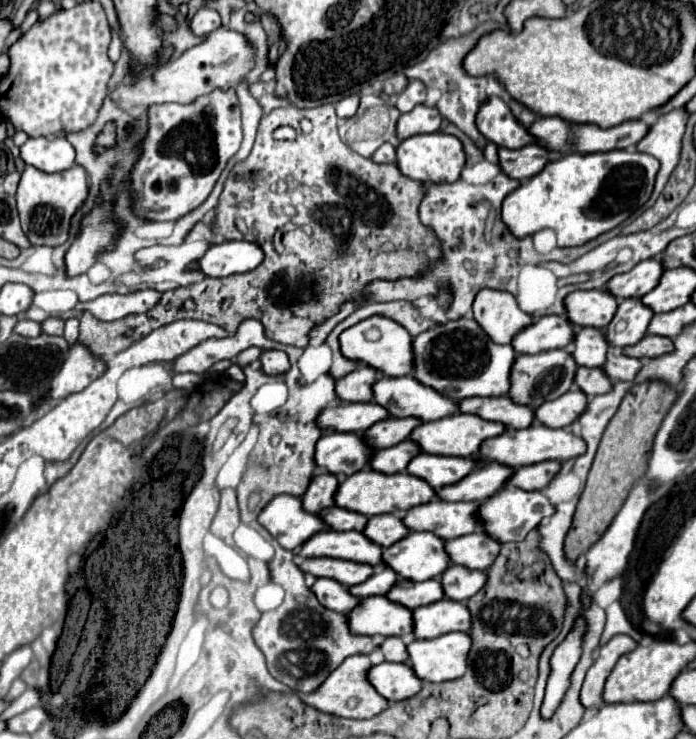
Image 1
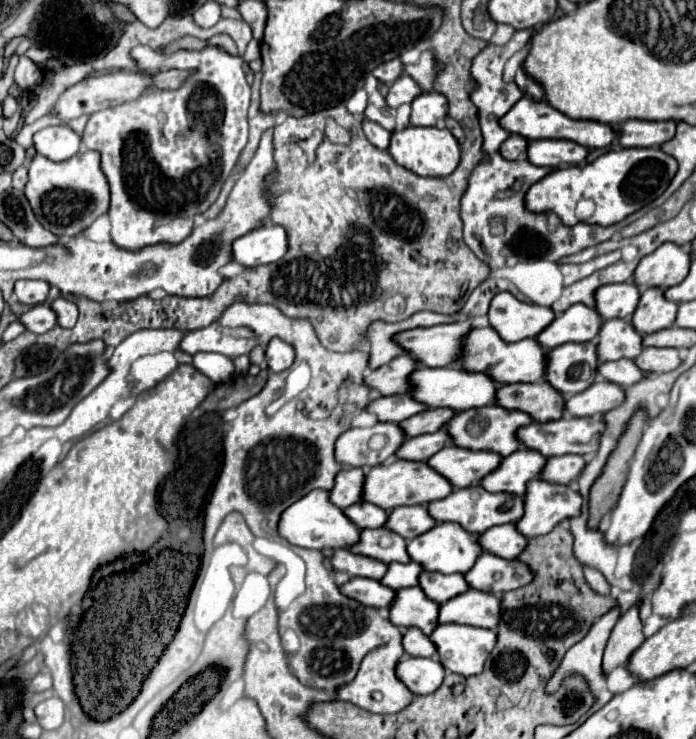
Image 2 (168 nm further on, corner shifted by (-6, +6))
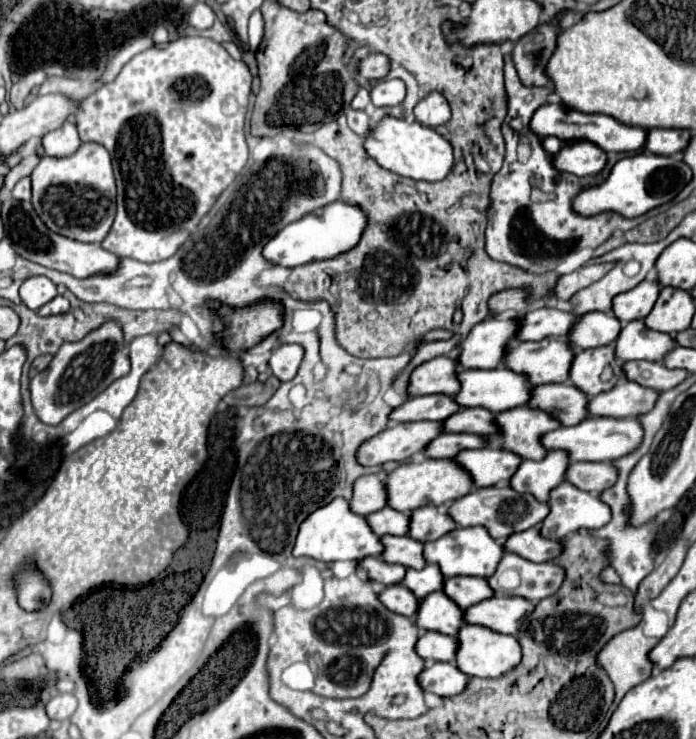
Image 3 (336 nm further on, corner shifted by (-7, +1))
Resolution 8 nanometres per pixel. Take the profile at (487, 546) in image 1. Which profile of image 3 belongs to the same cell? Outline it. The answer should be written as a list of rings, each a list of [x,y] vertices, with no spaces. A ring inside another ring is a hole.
[[[532,527],[508,537],[504,549],[530,561],[554,561],[562,553],[562,541],[546,539],[540,535],[538,527]]]

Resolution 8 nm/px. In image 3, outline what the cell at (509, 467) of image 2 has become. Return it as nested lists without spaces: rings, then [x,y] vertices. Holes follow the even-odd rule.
[[[550,451],[548,457],[542,461],[524,459],[510,485],[518,493],[532,493],[538,501],[546,503],[548,493],[566,479],[568,465],[568,451]]]

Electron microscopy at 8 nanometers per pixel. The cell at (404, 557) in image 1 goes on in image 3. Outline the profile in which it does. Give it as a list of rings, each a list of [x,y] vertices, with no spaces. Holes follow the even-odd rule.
[[[478,525],[478,527],[460,527],[452,533],[440,537],[438,541],[424,545],[424,557],[428,563],[438,563],[444,577],[458,577],[458,575],[472,575],[472,577],[492,577],[496,571],[496,565],[500,563],[500,557],[504,555],[504,545],[494,541],[490,533]]]

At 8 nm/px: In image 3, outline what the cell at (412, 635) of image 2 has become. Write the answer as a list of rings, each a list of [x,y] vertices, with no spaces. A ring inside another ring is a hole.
[[[436,631],[424,633],[416,643],[418,655],[426,661],[450,661],[450,663],[454,663],[458,647],[460,647],[460,641],[456,641],[456,637],[448,637],[444,633],[436,633]]]

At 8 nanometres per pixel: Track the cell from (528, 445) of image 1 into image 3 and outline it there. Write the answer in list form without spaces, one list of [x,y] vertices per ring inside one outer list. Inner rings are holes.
[[[586,417],[574,427],[560,427],[542,437],[546,449],[564,449],[572,461],[616,461],[640,447],[644,429],[636,417],[612,419],[612,417]]]

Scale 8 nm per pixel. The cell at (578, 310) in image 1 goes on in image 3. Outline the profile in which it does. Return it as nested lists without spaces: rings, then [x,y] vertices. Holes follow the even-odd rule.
[[[650,275],[632,291],[626,291],[614,297],[614,307],[612,307],[614,315],[622,323],[644,319],[652,311],[658,295],[660,295],[660,283],[656,277]]]

